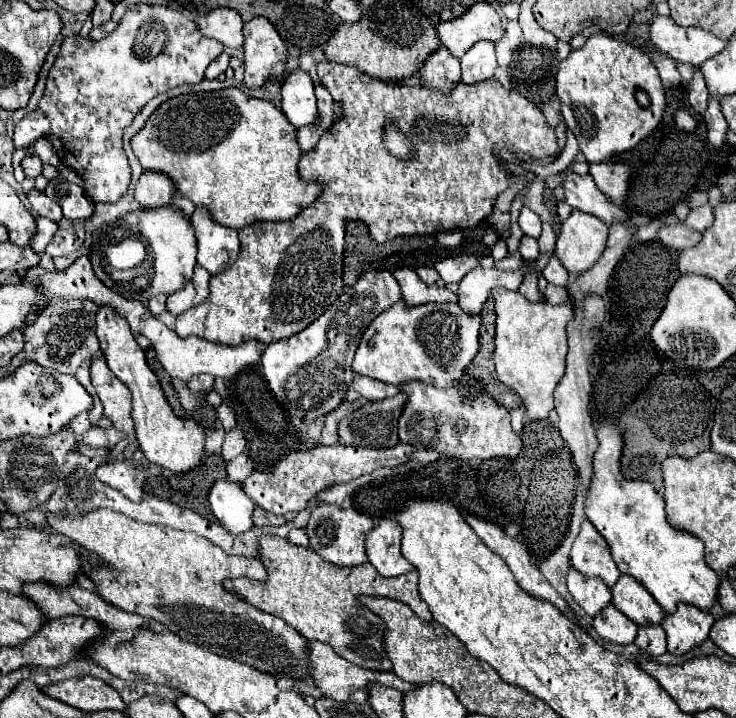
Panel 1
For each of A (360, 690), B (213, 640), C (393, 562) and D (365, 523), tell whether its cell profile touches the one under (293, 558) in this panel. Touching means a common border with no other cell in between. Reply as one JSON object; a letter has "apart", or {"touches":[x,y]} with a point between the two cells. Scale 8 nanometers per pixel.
{"A":{"touches":[337,653]},"B":{"touches":[256,607]},"C":{"touches":[383,575]},"D":{"touches":[335,563]}}

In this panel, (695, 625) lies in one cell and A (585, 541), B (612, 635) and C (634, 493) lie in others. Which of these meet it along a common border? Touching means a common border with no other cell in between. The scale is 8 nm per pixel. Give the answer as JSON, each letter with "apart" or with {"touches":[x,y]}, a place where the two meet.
{"A":"apart","B":"apart","C":{"touches":[688,603]}}

